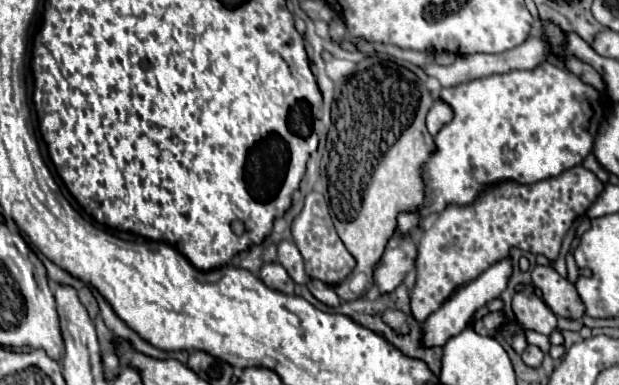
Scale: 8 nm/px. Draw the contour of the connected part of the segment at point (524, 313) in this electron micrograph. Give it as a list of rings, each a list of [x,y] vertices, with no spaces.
[[[525,286],[523,292],[513,296],[513,314],[525,330],[539,334],[551,334],[557,328],[557,316],[543,304],[539,296],[533,294],[533,286]]]

